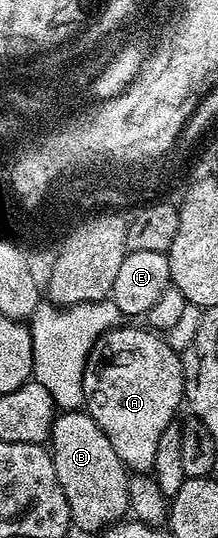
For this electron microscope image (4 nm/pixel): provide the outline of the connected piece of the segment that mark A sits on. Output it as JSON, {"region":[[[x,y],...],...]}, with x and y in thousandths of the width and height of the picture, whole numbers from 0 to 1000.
{"region":[[[541,606],[477,617],[440,636],[427,638],[427,651],[408,656],[408,669],[390,675],[390,701],[381,703],[381,732],[390,734],[385,764],[408,768],[417,779],[445,786],[454,799],[472,799],[472,807],[491,807],[491,822],[509,822],[509,836],[528,836],[528,844],[546,844],[555,857],[573,861],[578,872],[606,874],[628,881],[665,881],[697,872],[711,859],[711,835],[729,829],[729,807],[748,807],[748,799],[766,799],[766,792],[798,786],[812,757],[835,757],[849,742],[849,697],[839,695],[839,680],[830,678],[830,664],[803,652],[784,651],[771,630],[752,623],[725,621],[679,608],[647,610],[569,610]]]}

